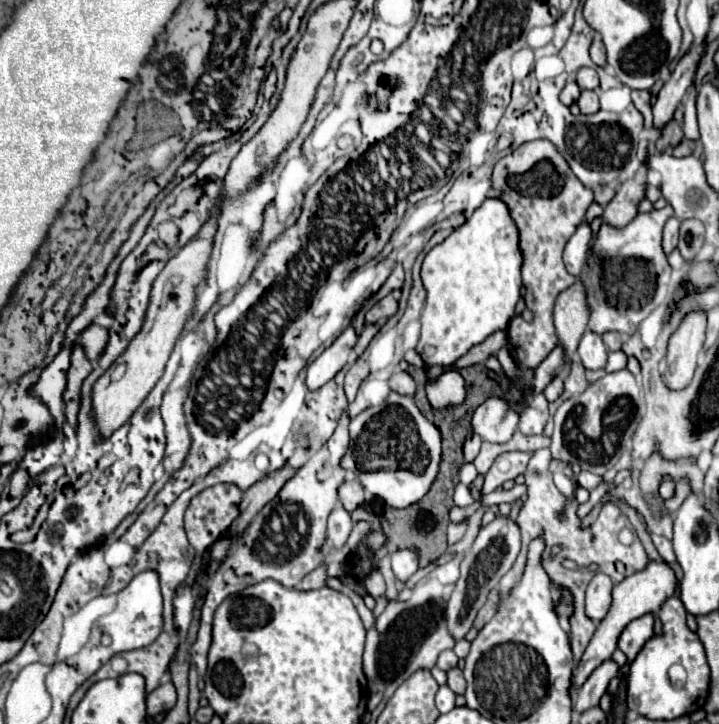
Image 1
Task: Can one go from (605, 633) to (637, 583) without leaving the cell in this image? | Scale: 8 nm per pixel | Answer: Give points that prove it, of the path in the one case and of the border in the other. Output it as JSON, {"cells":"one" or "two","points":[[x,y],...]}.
{"cells":"one","points":[[619,609]]}

